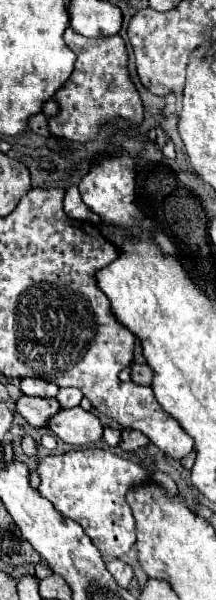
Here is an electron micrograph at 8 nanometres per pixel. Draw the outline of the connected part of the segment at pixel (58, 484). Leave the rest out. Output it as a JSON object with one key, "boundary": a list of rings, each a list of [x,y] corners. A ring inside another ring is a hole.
{"boundary":[[[88,447],[82,451],[68,451],[62,455],[42,457],[38,463],[38,473],[42,479],[42,483],[38,487],[40,495],[44,495],[62,515],[80,523],[82,529],[86,531],[86,535],[92,539],[92,543],[100,549],[100,553],[104,557],[120,557],[132,549],[132,545],[136,543],[136,529],[134,529],[132,511],[126,503],[126,493],[134,483],[146,479],[146,471],[140,465],[136,465],[124,457],[118,457],[112,451],[106,451],[100,447]]]}

